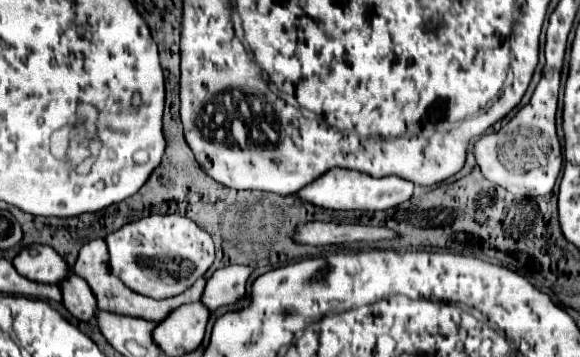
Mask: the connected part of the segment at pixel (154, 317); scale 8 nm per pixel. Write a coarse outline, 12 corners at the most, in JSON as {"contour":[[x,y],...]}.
{"contour":[[104,239],[80,249],[74,273],[88,281],[98,309],[164,321],[200,301],[206,279],[170,299],[128,289],[108,265]]}

